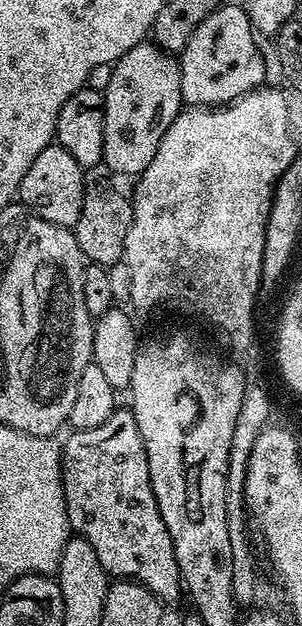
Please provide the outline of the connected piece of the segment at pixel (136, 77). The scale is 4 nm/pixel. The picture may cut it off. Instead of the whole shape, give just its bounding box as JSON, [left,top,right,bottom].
[102,42,184,176]

